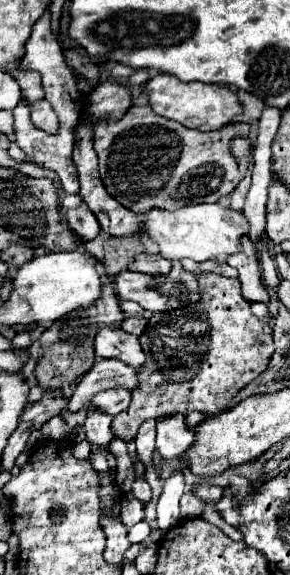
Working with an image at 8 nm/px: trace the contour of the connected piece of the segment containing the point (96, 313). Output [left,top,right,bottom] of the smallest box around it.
[34,261,124,389]

